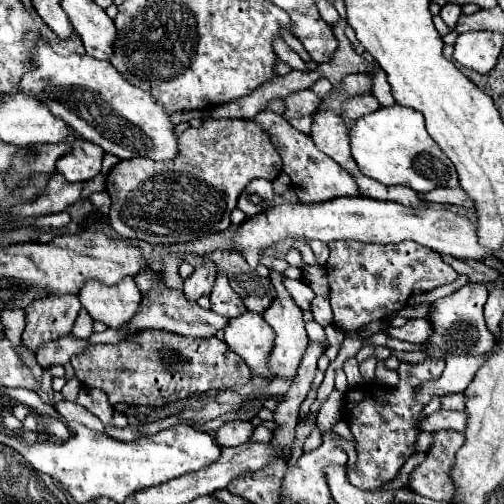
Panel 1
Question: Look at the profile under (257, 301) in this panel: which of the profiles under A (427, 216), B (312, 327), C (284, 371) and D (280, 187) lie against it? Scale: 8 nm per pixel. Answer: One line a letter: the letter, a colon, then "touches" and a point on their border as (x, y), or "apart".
A: touches (245, 260)
B: apart
C: touches (275, 293)
D: apart

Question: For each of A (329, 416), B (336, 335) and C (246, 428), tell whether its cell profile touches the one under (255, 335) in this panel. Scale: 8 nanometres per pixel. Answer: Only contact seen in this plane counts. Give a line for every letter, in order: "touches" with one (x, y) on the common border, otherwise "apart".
A: apart
B: apart
C: apart

